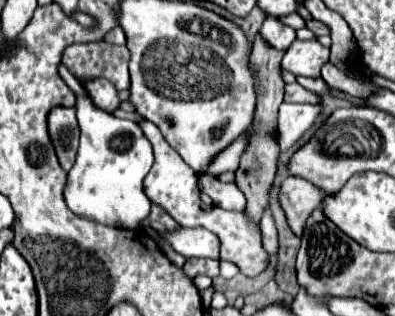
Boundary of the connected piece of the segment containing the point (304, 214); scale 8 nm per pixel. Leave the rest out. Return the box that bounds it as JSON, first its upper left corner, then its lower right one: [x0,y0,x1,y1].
[279,177,325,237]

